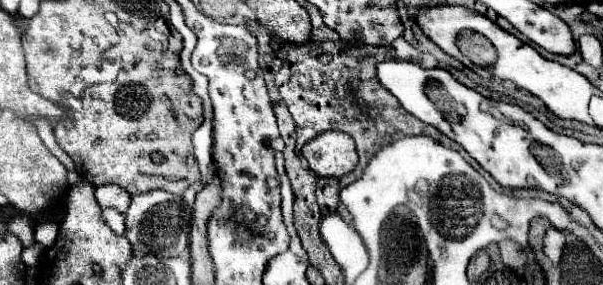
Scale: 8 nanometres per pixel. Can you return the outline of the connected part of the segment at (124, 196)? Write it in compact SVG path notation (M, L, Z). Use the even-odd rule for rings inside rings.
M106 184L106 186L96 188L96 200L102 208L112 206L118 212L126 214L128 204L130 204L130 194L126 190L122 190L120 186L116 186L116 184Z

